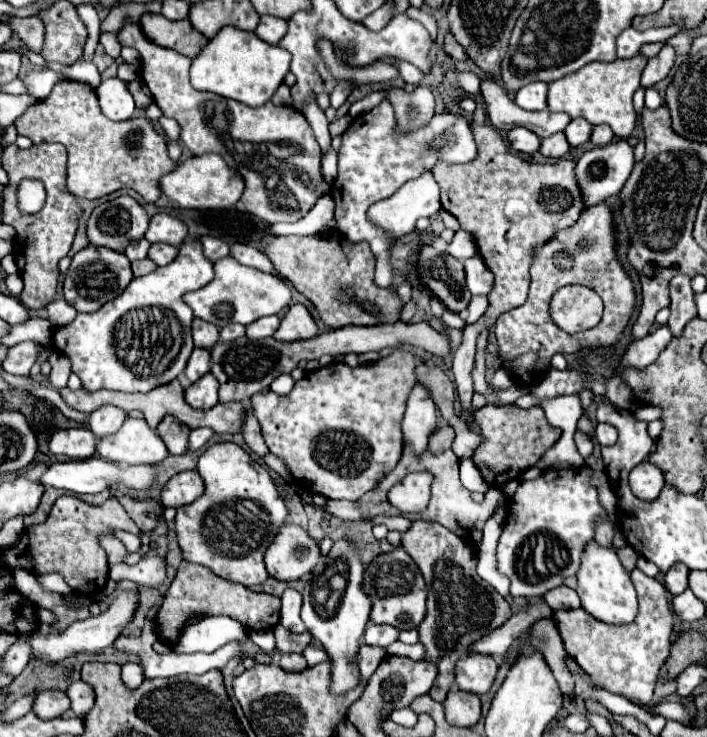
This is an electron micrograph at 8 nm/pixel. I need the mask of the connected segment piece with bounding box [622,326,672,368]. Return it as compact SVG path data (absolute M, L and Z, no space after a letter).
M660 326L652 334L640 338L640 340L634 340L622 356L622 366L626 366L626 368L650 366L660 356L660 352L668 346L670 340L672 340L672 334L670 334L668 326Z

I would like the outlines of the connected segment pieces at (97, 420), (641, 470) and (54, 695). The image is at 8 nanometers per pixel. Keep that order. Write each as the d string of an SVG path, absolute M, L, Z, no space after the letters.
M102 406L90 414L90 430L100 438L108 436L120 430L122 422L126 418L126 412L116 406Z
M642 462L630 472L630 488L640 500L656 500L664 484L662 470L650 462Z
M44 690L44 692L38 692L36 698L34 698L34 704L32 704L32 712L38 714L42 720L58 718L68 708L70 708L70 700L68 700L66 692L62 692L62 690Z

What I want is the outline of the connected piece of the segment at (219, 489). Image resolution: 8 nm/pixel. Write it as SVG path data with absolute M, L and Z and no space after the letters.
M218 442L218 444L212 444L210 448L206 448L206 452L198 460L198 472L206 484L204 494L198 500L194 500L192 504L186 504L176 510L178 542L182 548L184 560L208 566L216 576L240 582L244 586L262 584L268 578L268 572L264 566L264 554L288 518L288 508L286 508L284 500L280 498L276 484L272 482L266 468L262 464L254 462L234 442Z

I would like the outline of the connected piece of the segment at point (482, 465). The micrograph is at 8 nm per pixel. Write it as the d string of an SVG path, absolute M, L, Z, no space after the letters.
M486 404L478 410L472 410L472 424L480 428L482 436L482 444L474 450L472 460L480 470L482 478L494 488L504 486L508 480L516 480L524 470L532 468L542 458L542 454L556 444L556 440L562 434L558 428L552 428L546 422L544 410L538 406L524 410L516 404Z

